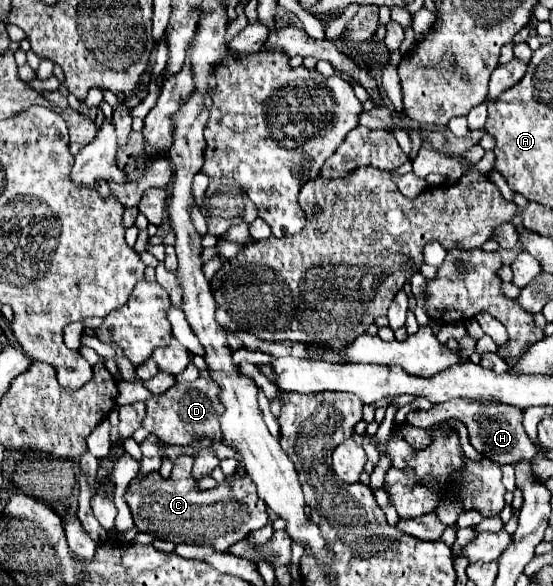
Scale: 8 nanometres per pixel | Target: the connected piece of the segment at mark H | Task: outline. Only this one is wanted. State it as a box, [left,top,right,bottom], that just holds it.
[407,399,537,465]

